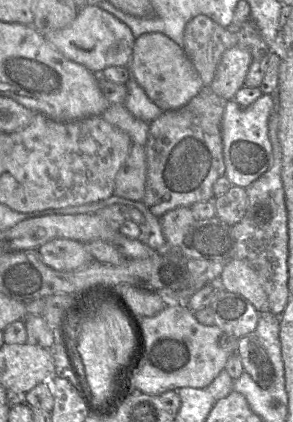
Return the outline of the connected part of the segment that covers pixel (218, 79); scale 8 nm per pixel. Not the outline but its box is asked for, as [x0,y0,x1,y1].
[209,47,252,101]

